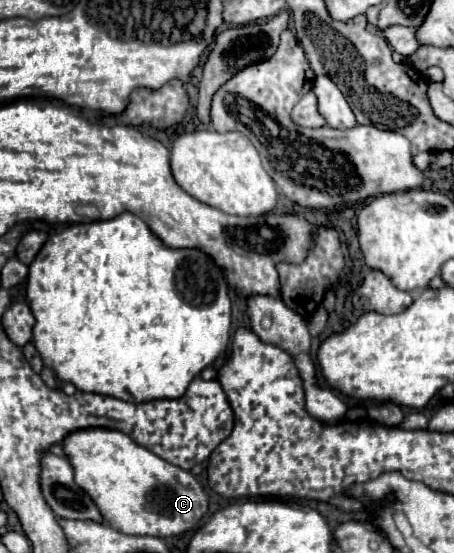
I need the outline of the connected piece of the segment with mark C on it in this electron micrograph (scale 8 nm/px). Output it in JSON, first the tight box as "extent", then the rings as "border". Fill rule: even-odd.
{"extent":[62,427,208,537],"border":[[[88,427],[84,431],[72,431],[68,439],[64,439],[62,449],[72,463],[76,485],[84,491],[88,491],[90,499],[96,503],[98,511],[104,515],[104,521],[112,525],[114,529],[128,533],[128,535],[152,535],[152,537],[176,537],[184,531],[198,525],[198,521],[208,511],[208,497],[202,491],[200,483],[190,471],[184,471],[146,447],[132,441],[128,435],[116,429],[106,427]]]}

